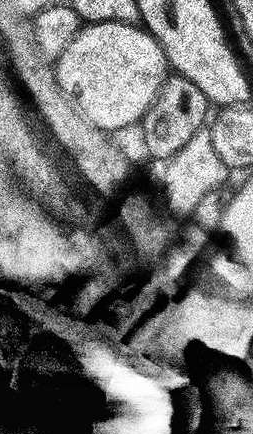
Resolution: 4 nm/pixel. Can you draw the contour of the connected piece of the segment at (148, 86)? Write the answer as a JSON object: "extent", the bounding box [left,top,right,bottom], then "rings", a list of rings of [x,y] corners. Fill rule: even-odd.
{"extent":[55,23,169,133],"rings":[[[85,23],[73,40],[63,49],[63,53],[55,62],[57,84],[61,91],[77,108],[78,115],[86,119],[93,127],[102,133],[121,131],[124,127],[140,124],[145,110],[161,86],[164,85],[169,63],[165,60],[159,41],[144,26],[137,23]]]}

